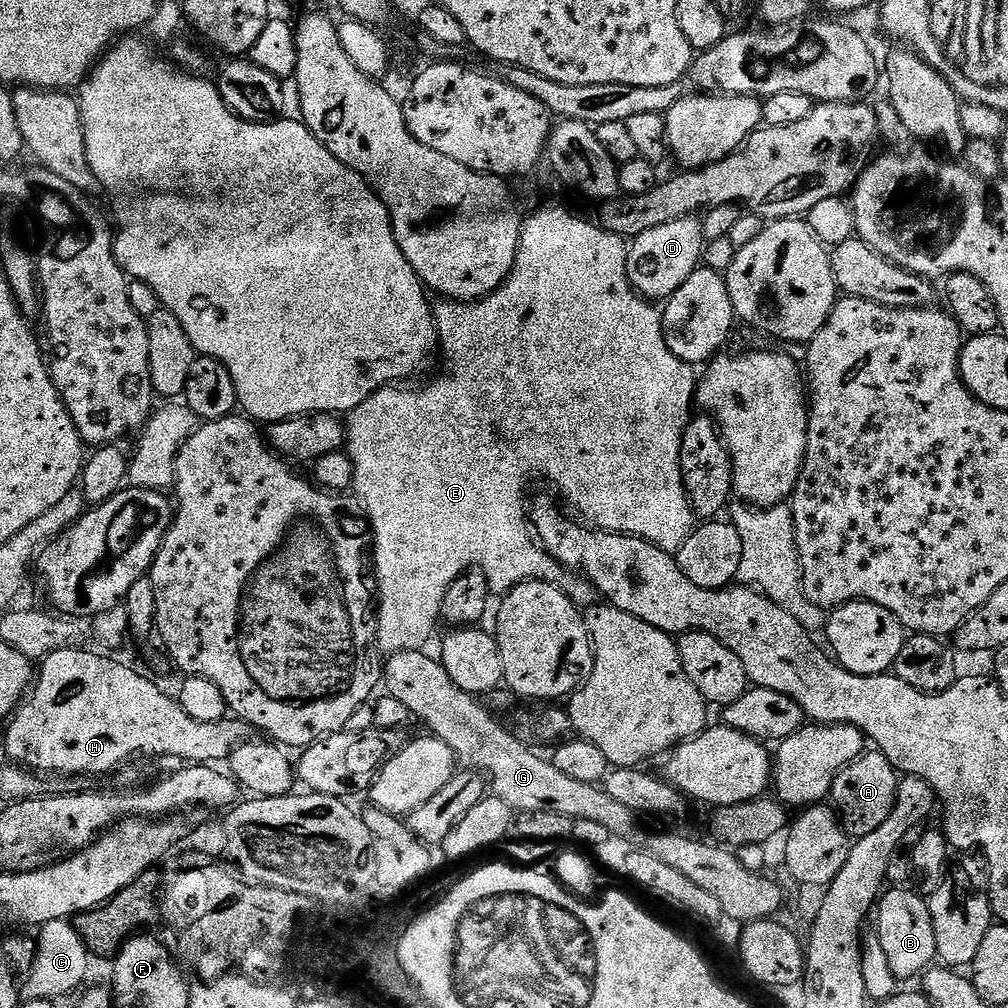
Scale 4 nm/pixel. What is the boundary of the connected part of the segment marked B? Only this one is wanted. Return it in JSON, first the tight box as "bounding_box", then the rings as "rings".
{"bounding_box":[874,886,937,982],"rings":[[[908,886],[889,887],[881,895],[874,912],[874,931],[880,935],[882,950],[886,950],[890,970],[894,970],[897,981],[900,982],[910,979],[911,976],[919,977],[937,959],[934,926],[927,899],[919,891],[911,892],[910,889]]]}

